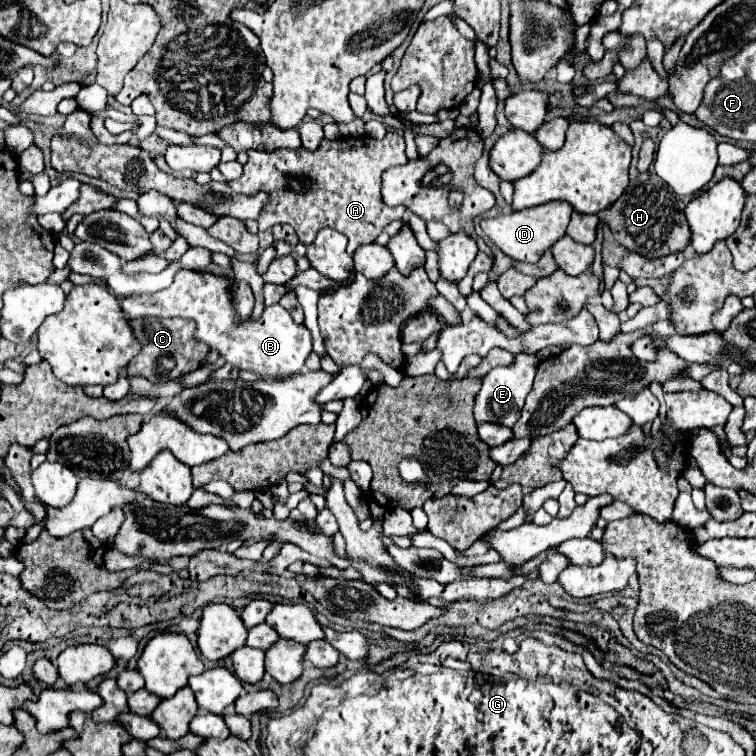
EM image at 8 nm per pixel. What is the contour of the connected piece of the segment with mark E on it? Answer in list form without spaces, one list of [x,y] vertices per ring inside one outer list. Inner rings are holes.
[[[518,354],[510,366],[498,366],[498,368],[490,370],[484,376],[482,388],[474,398],[474,404],[478,404],[478,416],[474,416],[476,422],[488,420],[488,422],[504,424],[504,426],[512,428],[520,416],[520,410],[524,406],[524,398],[532,388],[536,366],[538,366],[538,358],[534,354]]]

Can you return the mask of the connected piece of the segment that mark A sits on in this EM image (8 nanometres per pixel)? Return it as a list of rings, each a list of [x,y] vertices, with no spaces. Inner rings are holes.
[[[388,130],[382,140],[376,140],[372,136],[360,136],[360,138],[340,138],[340,140],[322,140],[318,150],[310,152],[306,148],[298,150],[274,150],[274,152],[264,152],[264,150],[248,150],[248,162],[244,164],[244,172],[240,178],[230,180],[228,186],[234,192],[242,194],[254,194],[258,190],[270,192],[274,200],[266,204],[262,210],[262,216],[258,218],[258,228],[266,230],[278,222],[290,224],[300,242],[310,244],[320,228],[334,228],[342,232],[348,239],[347,252],[352,256],[358,246],[374,242],[376,236],[384,230],[386,224],[400,220],[406,212],[404,206],[386,206],[382,200],[382,172],[396,166],[396,164],[406,164],[408,158],[404,154],[404,136],[400,136],[394,130]]]

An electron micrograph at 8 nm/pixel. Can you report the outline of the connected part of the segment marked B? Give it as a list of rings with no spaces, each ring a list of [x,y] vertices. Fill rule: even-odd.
[[[179,271],[170,287],[154,294],[130,296],[122,298],[120,302],[122,312],[126,318],[138,316],[160,316],[160,318],[194,318],[198,342],[204,342],[210,350],[218,350],[220,358],[228,364],[250,370],[260,378],[266,376],[292,376],[298,374],[304,366],[306,356],[312,352],[312,336],[304,324],[294,322],[288,310],[280,304],[270,306],[264,310],[260,320],[252,316],[240,318],[236,312],[236,298],[234,298],[234,284],[230,278],[222,274],[208,274],[208,272]]]

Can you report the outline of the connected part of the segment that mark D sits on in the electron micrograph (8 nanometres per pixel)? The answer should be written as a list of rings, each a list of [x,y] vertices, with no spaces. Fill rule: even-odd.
[[[546,202],[540,206],[528,208],[528,210],[512,212],[508,216],[496,216],[496,218],[482,220],[480,226],[482,226],[484,234],[504,254],[512,256],[514,260],[522,260],[522,262],[538,262],[542,258],[542,254],[548,248],[552,248],[552,244],[566,234],[572,212],[574,212],[574,208],[568,202]]]

